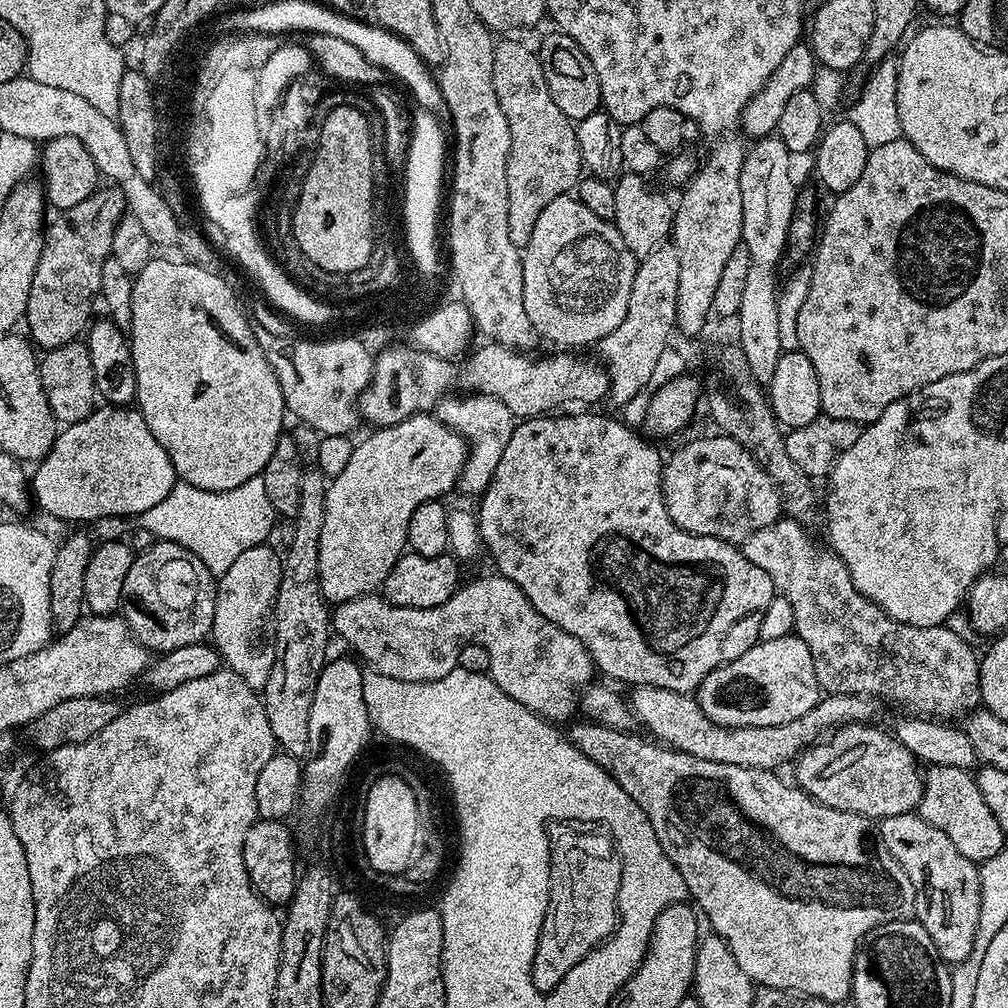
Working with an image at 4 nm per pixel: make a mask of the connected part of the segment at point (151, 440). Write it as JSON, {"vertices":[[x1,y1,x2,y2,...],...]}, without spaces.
{"vertices":[[100,406,82,422,67,425,35,468,30,480,35,507,60,520,95,522,103,516,136,518,141,512,150,510,150,506,158,506,158,502,162,502,162,498,166,498,166,494,170,494,172,487,178,483,176,468,158,438,154,438,146,426,144,415,124,406]]}

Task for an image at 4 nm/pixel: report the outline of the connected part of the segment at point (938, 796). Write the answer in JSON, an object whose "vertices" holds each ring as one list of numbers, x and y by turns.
{"vertices":[[954,766,929,767,923,773,924,793,918,805,918,814,926,822,930,822,959,852,973,862,983,862,994,858,1006,846,1006,838,1002,834,1002,826,998,826,998,818,990,814,990,806,986,806,986,798,978,790,975,779,965,769]]}

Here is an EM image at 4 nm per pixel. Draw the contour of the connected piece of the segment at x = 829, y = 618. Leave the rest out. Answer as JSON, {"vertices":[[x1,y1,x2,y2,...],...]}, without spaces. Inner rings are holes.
{"vertices":[[781,518,775,524,754,530,744,539,742,551,746,558,750,558,750,562,754,562,754,566,770,574,770,582,774,582,777,593,790,602,794,610,792,627,795,635,800,636,806,646,810,646,814,674,825,693,873,698,885,696,888,700,918,708,920,710,917,711,934,718,959,717,960,708,972,710,981,703,978,652,976,656,975,650,958,633,951,632,948,626,919,628,890,618,854,586,850,570,846,570,841,557,828,546,812,548,796,524,786,524]]}

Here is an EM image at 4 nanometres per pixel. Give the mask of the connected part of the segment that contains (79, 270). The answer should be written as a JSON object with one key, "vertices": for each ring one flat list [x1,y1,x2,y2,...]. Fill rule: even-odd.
{"vertices":[[104,187,93,192,90,198,86,198,86,202,78,202,78,206,63,209,57,215,60,217,53,224,51,221,47,225,42,254,38,258,38,270,34,270,34,283,30,286,30,298,26,302,24,311,24,320,26,325,28,324,29,332,27,335,37,349,47,350,69,344,89,327,93,319,92,303,97,303,100,294,102,266,111,257,112,239,116,227,120,224,121,216,126,212,126,197,120,188]]}

